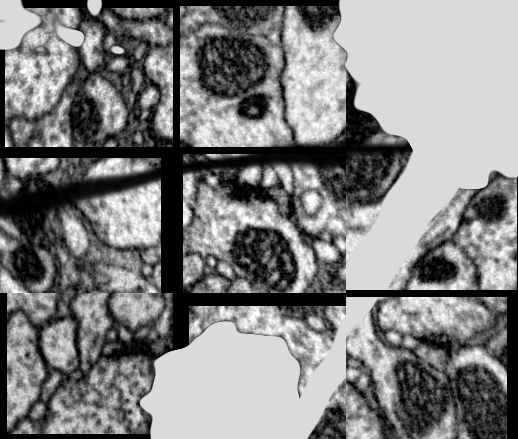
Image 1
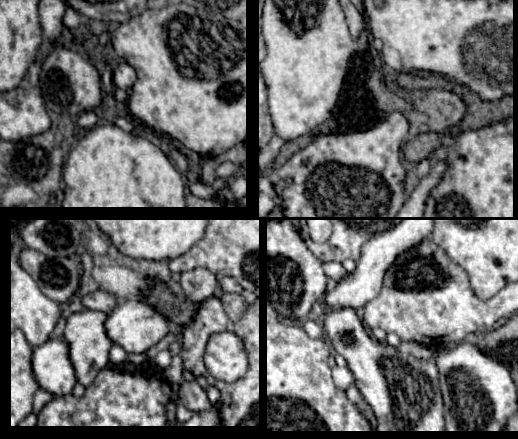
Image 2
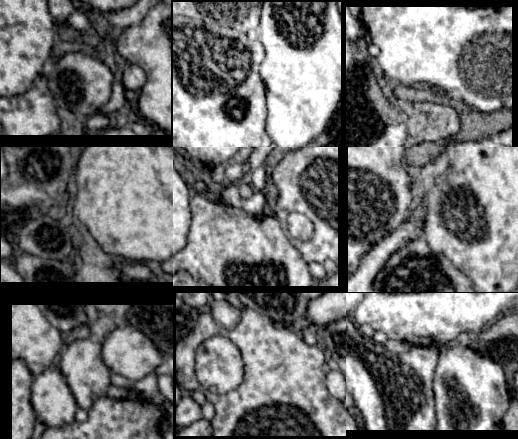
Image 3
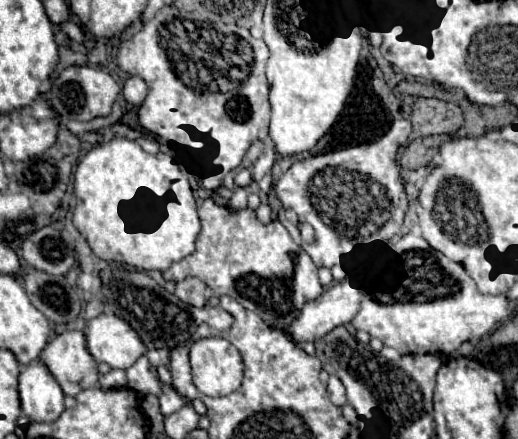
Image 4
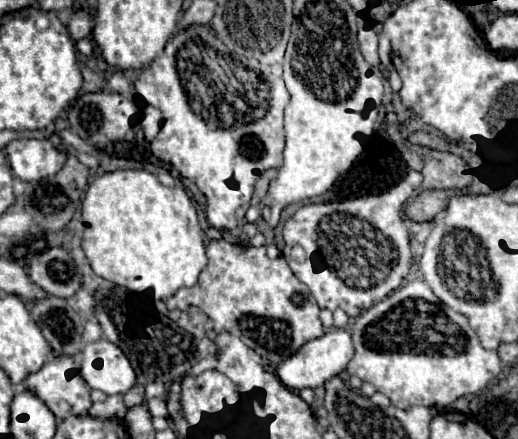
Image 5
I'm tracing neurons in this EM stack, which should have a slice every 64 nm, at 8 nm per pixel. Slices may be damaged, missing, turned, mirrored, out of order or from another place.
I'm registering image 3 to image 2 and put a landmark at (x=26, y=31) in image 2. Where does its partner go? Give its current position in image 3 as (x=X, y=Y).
(x=37, y=33)

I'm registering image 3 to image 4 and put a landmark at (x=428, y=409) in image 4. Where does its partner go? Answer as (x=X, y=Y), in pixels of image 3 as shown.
(x=428, y=400)

